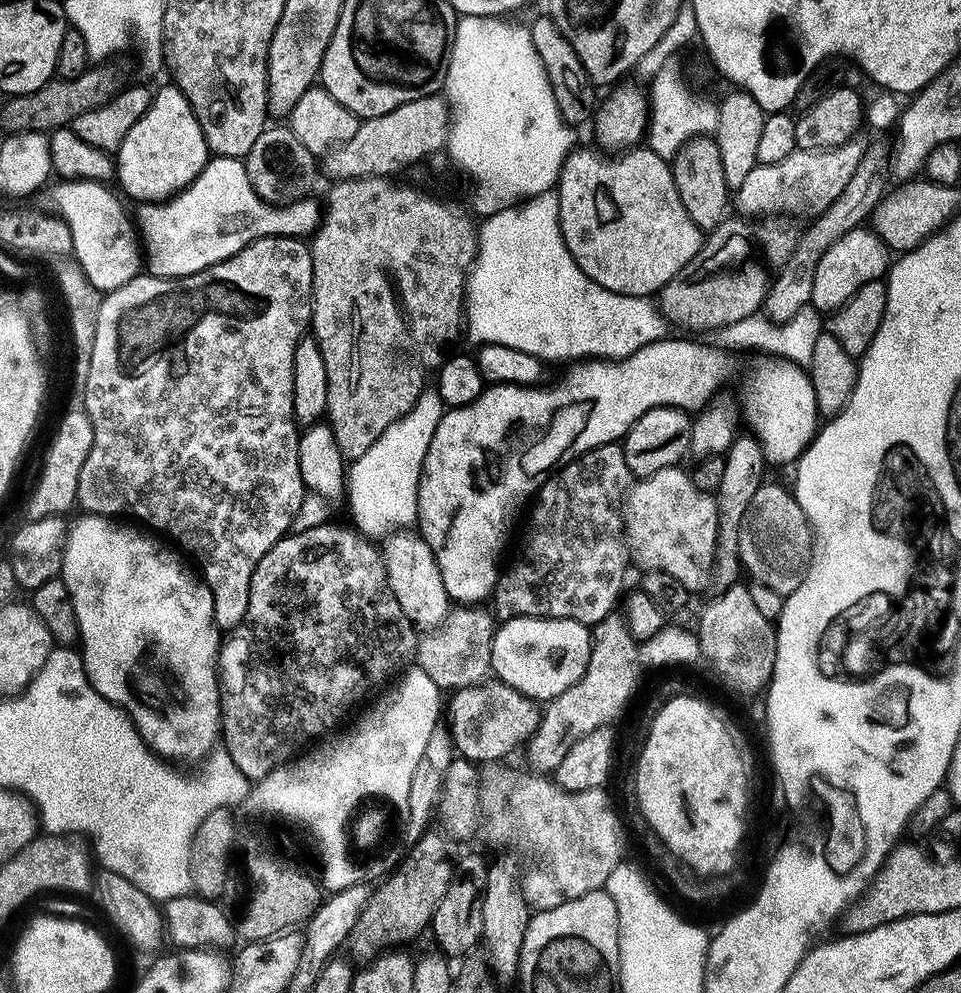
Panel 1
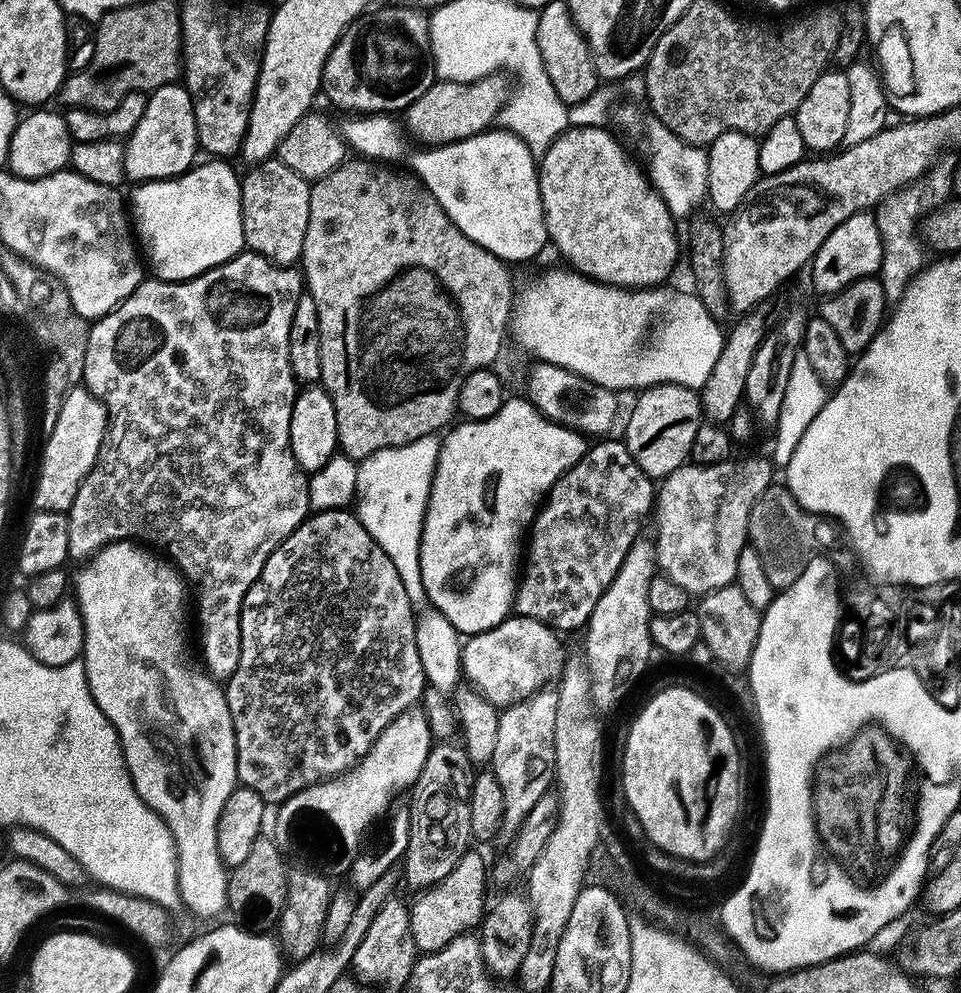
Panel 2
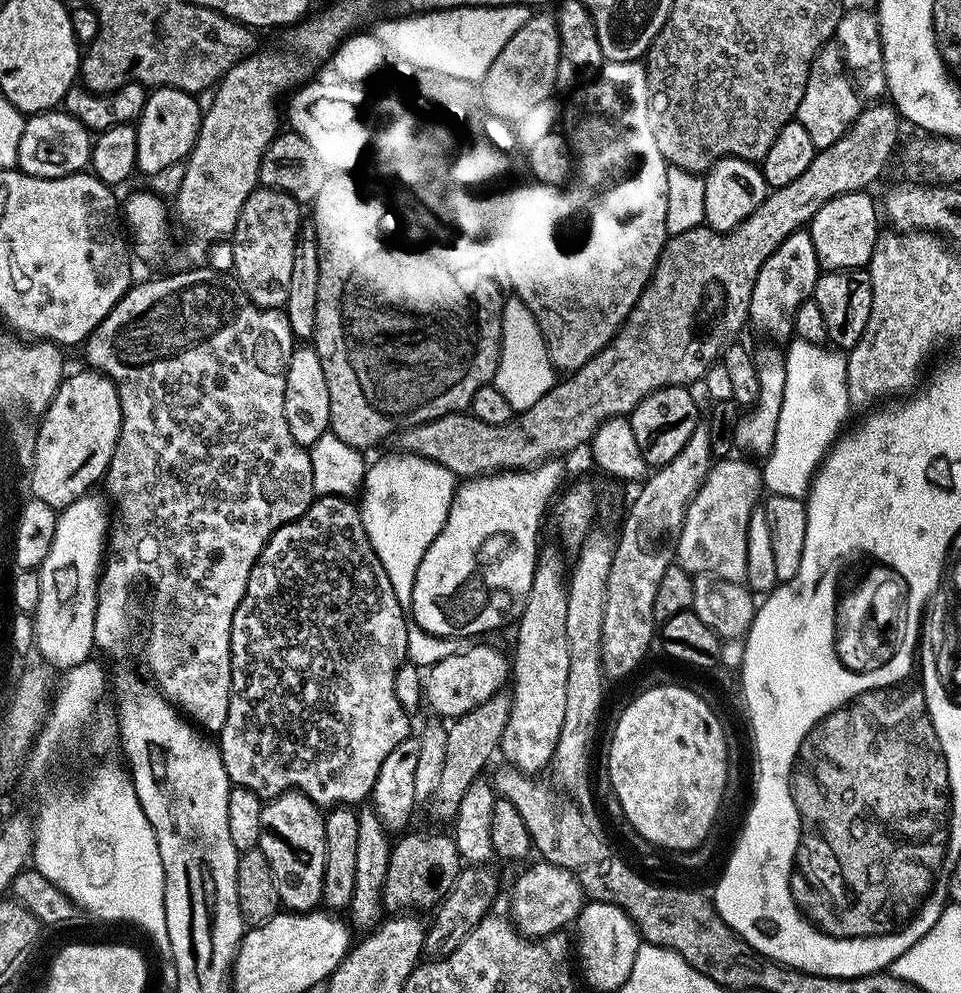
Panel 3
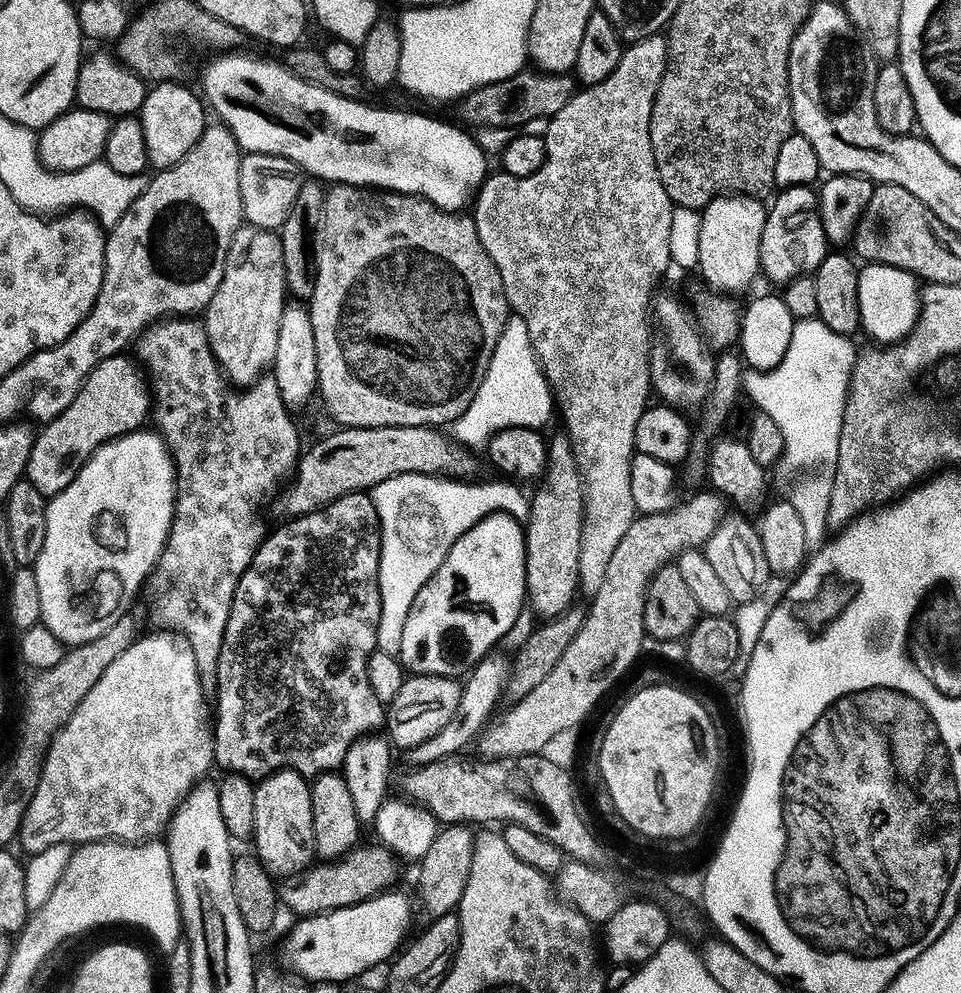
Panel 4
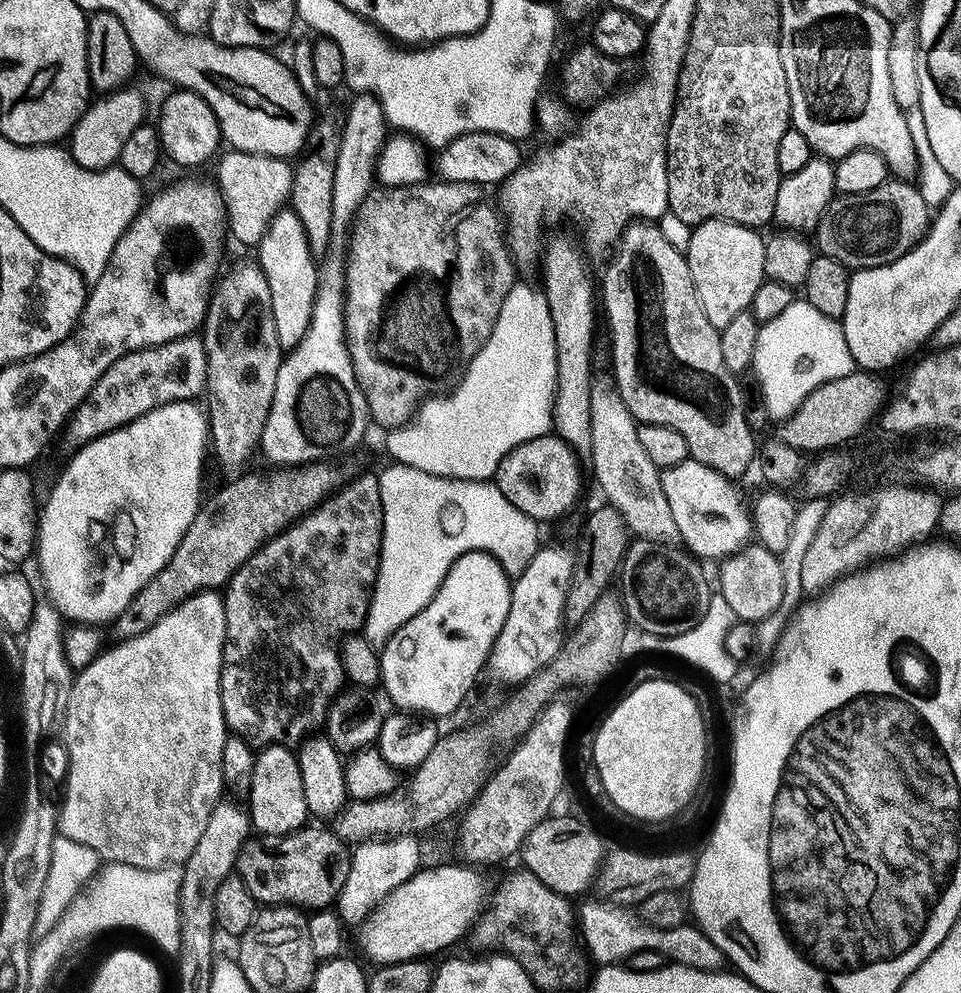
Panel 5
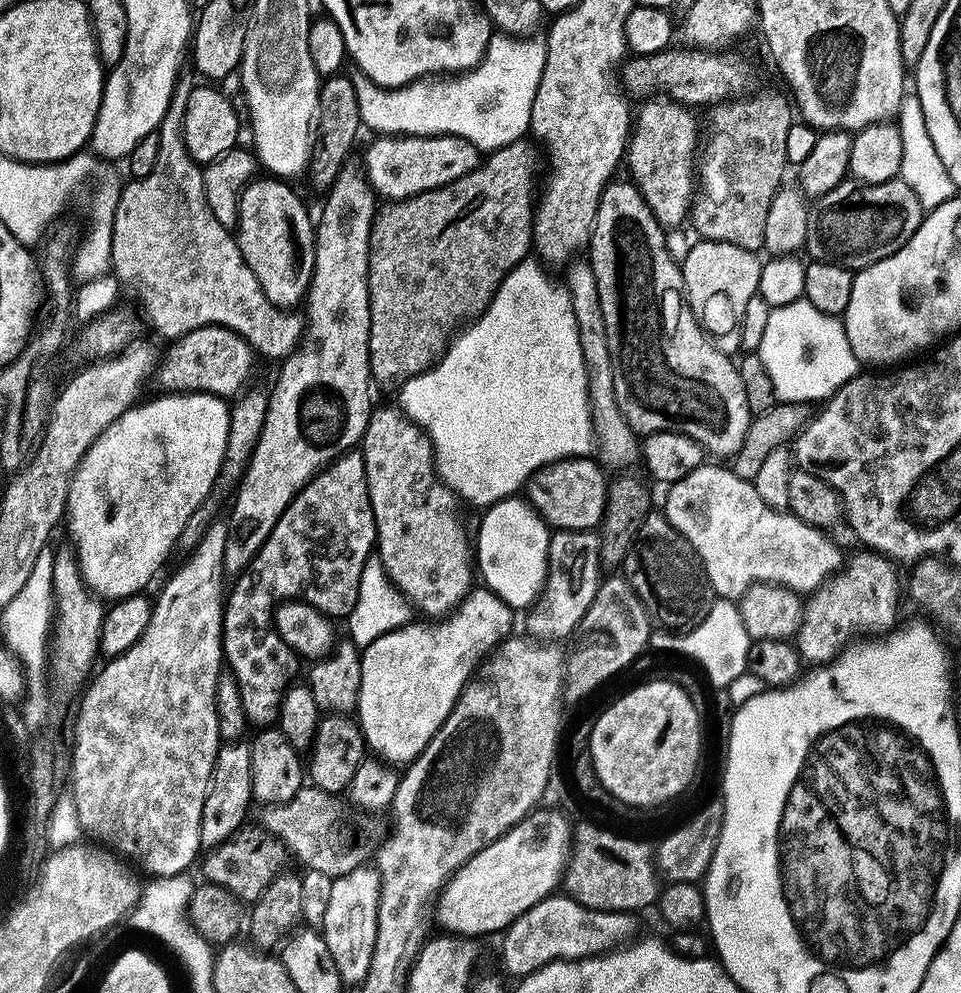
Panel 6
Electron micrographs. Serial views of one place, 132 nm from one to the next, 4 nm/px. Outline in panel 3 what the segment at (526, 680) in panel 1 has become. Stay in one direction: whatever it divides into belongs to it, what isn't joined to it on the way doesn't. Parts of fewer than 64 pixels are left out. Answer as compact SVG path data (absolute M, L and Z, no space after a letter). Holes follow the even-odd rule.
M480 644L477 648L468 648L465 652L456 652L453 656L441 655L431 668L427 669L428 681L424 684L424 700L440 716L455 718L474 710L486 698L505 687L510 676L510 660L496 648Z

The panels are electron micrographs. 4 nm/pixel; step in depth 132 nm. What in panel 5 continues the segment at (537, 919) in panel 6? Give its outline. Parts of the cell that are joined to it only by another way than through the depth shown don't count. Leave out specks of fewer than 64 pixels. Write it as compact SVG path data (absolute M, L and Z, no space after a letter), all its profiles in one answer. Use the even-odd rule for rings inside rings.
M612 902L588 904L578 912L578 932L583 947L593 961L600 966L623 965L636 951L660 951L673 964L685 964L703 972L719 972L725 967L723 954L710 942L703 928L692 922L685 922L676 928L655 928L644 921L631 907L617 906Z

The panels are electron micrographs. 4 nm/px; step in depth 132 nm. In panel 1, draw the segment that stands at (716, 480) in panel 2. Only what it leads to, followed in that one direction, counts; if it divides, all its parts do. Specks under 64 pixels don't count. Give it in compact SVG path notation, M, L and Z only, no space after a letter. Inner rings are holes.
M683 467L658 470L658 474L637 479L628 489L622 505L624 538L628 542L630 560L640 570L653 568L674 574L690 594L709 587L716 561L718 542L717 497L694 486L691 475Z

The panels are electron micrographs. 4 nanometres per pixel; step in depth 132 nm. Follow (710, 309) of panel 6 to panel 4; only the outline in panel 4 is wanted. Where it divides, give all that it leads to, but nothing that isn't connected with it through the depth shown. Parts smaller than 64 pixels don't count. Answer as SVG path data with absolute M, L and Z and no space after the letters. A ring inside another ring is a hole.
M725 194L715 196L700 212L701 230L698 245L698 272L704 275L709 289L737 294L760 272L762 226L768 213L765 201L755 196Z

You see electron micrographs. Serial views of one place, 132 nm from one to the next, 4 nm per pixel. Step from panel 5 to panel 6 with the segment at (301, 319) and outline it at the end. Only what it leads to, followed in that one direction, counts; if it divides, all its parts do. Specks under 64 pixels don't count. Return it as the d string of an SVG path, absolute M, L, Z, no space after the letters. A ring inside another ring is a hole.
M280 178L260 179L253 179L240 195L234 235L242 258L258 278L266 298L278 308L292 310L297 307L296 300L303 301L307 297L308 285L312 283L316 261L314 216L288 185L291 183Z

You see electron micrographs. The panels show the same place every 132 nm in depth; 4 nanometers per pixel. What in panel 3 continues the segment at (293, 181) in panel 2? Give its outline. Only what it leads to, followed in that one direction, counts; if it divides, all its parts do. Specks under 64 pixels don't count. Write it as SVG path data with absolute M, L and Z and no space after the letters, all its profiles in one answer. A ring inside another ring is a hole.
M257 187L251 192L238 214L236 231L230 237L230 245L233 252L234 275L240 279L244 292L249 301L258 308L283 309L286 302L286 294L290 290L290 274L294 271L294 254L296 253L296 241L301 239L300 232L300 208L301 201L296 200L287 192L279 188Z

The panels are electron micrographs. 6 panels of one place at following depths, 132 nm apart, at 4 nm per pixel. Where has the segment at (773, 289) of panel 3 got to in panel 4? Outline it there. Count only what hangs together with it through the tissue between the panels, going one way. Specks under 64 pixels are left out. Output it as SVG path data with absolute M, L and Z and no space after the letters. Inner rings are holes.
M803 184L780 188L775 196L776 201L767 205L766 226L762 226L760 272L777 286L783 286L798 276L815 273L822 258L828 256L830 245L826 230L822 230L820 198L815 187Z

